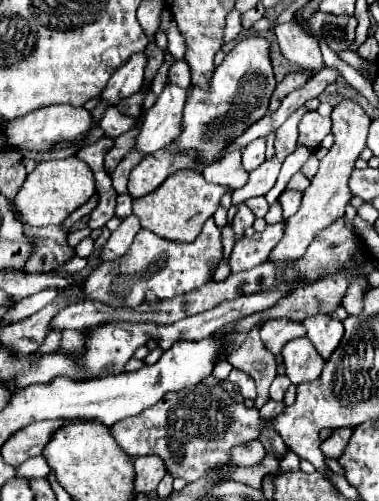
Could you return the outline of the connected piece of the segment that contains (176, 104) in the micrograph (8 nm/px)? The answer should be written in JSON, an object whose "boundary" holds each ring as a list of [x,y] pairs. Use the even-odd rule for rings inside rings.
{"boundary":[[[166,83],[154,107],[146,111],[142,131],[136,137],[136,147],[140,151],[154,153],[180,135],[184,101],[186,101],[186,89]]]}

